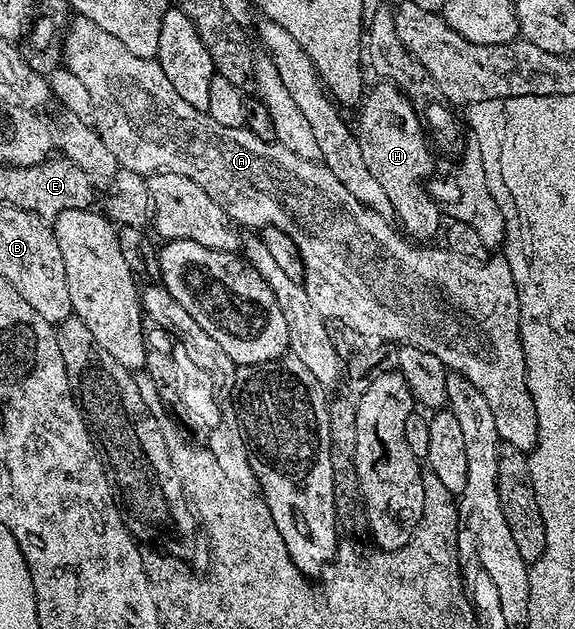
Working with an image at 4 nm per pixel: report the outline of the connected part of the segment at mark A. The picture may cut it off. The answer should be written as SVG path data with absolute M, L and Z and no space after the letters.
M76 16L67 25L66 31L62 36L63 63L77 78L82 78L86 90L90 90L90 98L94 98L94 106L96 107L94 127L99 132L102 142L106 142L110 154L114 154L114 158L119 162L124 172L141 174L173 172L174 174L182 174L186 178L190 178L190 182L202 186L202 190L206 190L206 194L210 194L210 198L214 198L214 202L218 202L218 206L222 206L222 210L228 215L229 220L237 225L243 226L245 229L248 227L248 230L277 228L286 234L290 234L290 238L294 238L294 246L298 246L298 254L304 263L303 286L306 294L310 294L310 302L314 302L314 306L318 306L318 310L325 318L332 322L341 320L346 327L353 328L354 331L361 332L364 336L373 336L376 340L400 340L399 342L413 344L430 354L434 354L444 363L445 368L453 373L465 376L470 382L474 382L474 386L478 386L478 390L482 390L482 398L486 398L486 402L490 406L490 414L494 414L494 426L498 426L501 441L522 450L525 454L531 453L532 449L536 447L536 411L534 410L534 398L528 389L528 371L524 361L524 347L520 341L518 290L514 286L514 274L510 274L508 260L503 254L489 255L487 259L481 262L480 260L466 258L462 254L454 254L447 246L440 246L428 256L428 264L432 267L432 272L424 272L423 254L412 252L411 246L413 247L413 245L395 227L393 227L394 229L391 228L390 220L375 213L362 202L358 202L354 195L350 194L346 187L334 178L334 174L325 164L302 158L298 154L286 150L279 142L258 138L247 126L227 128L221 126L219 122L214 122L214 118L210 118L207 112L190 106L190 102L185 102L178 94L178 90L174 90L174 86L170 86L170 78L166 78L159 60L147 60L146 58L138 58L138 54L130 54L130 50L126 50L126 46L122 46L122 42L118 42L118 38L114 38L114 34L106 34L106 30L102 30L102 26L90 22L86 17Z

